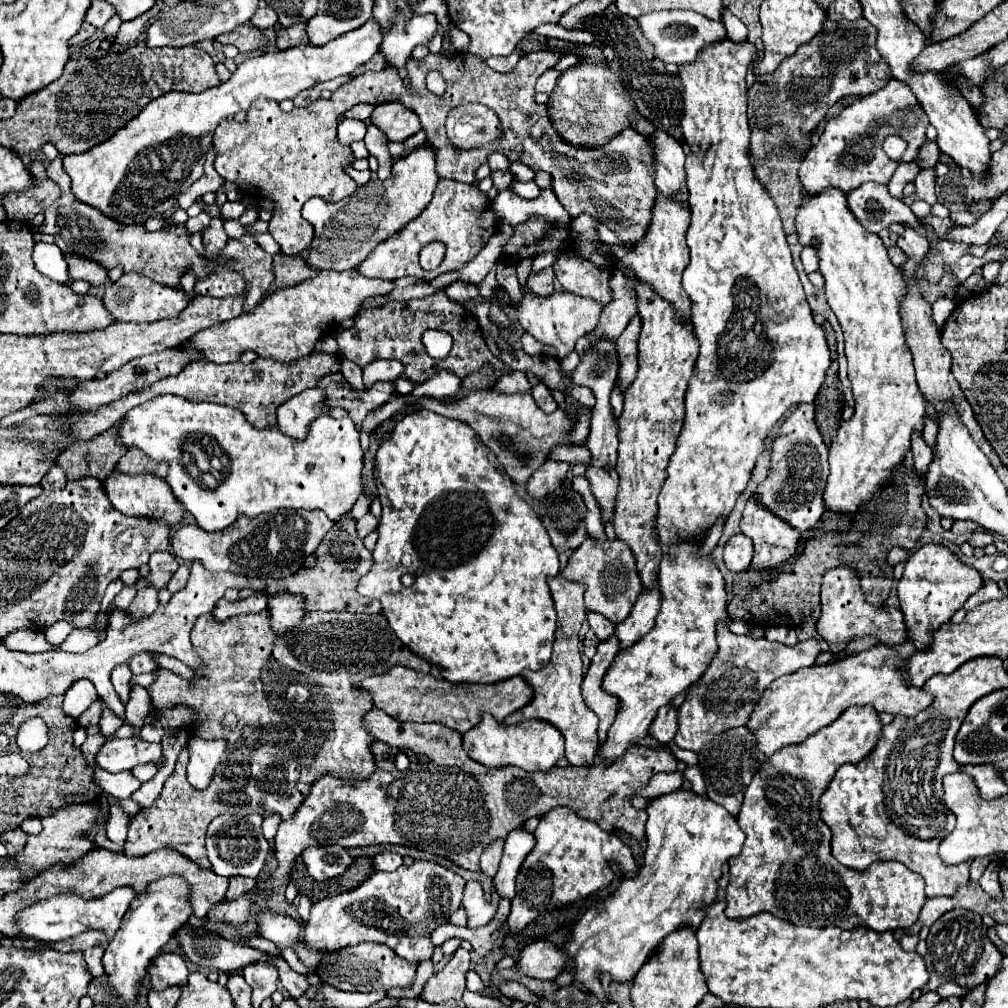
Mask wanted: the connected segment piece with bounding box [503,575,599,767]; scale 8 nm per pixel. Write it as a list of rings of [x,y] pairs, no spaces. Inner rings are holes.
[[[563,575],[549,577],[547,579],[551,587],[551,595],[555,601],[555,611],[557,611],[557,631],[555,631],[555,643],[553,643],[553,655],[549,665],[545,665],[541,671],[531,671],[525,669],[521,677],[525,677],[527,683],[531,683],[533,689],[533,699],[505,717],[503,723],[515,725],[527,719],[539,719],[551,723],[555,729],[559,729],[565,737],[565,759],[569,765],[575,767],[585,767],[593,765],[595,753],[599,749],[599,739],[597,739],[597,715],[585,707],[583,697],[581,697],[581,681],[583,681],[583,663],[581,663],[581,651],[579,651],[579,629],[581,621],[585,619],[585,605],[583,605],[583,593],[585,585],[577,581],[569,581]]]

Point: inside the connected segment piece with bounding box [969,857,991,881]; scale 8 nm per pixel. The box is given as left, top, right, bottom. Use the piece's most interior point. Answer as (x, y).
(978, 866)

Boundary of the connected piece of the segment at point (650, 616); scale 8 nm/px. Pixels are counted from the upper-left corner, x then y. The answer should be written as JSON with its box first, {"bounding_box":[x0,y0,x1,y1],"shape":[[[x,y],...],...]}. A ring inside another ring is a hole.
{"bounding_box":[615,587,659,649],"shape":[[[659,587],[653,589],[645,589],[641,593],[641,597],[637,599],[635,607],[631,609],[631,615],[621,621],[619,625],[615,625],[615,637],[619,639],[619,649],[629,649],[631,645],[635,645],[645,633],[649,633],[649,629],[653,627],[657,609],[659,609]]]}

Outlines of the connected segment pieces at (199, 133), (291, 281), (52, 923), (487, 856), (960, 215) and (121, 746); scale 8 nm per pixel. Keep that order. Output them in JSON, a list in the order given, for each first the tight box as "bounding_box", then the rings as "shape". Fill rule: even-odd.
[{"bounding_box":[63,19,381,225],"shape":[[[371,19],[361,29],[349,31],[321,47],[297,45],[277,53],[247,57],[229,81],[199,95],[167,93],[151,101],[109,141],[89,149],[89,153],[63,157],[63,169],[71,177],[71,191],[79,201],[123,225],[143,225],[151,217],[165,215],[177,205],[177,195],[203,175],[211,135],[223,119],[247,111],[257,97],[275,101],[295,99],[299,91],[315,83],[351,73],[377,53],[381,39],[381,27]]]},{"bounding_box":[263,253,317,297],"shape":[[[277,253],[275,261],[273,261],[273,275],[275,275],[273,285],[267,289],[267,293],[263,297],[271,295],[277,289],[299,285],[305,279],[315,277],[317,273],[309,273],[309,269],[305,269],[305,265],[301,265],[301,257],[285,257],[285,255]]]},{"bounding_box":[19,889,137,941],"shape":[[[115,889],[109,895],[101,897],[101,899],[81,899],[81,897],[73,897],[69,893],[63,893],[61,897],[51,897],[49,901],[39,901],[37,905],[31,905],[29,909],[23,909],[19,913],[19,927],[21,933],[35,939],[35,941],[63,941],[69,937],[77,937],[83,931],[91,931],[91,929],[99,929],[107,935],[107,939],[111,941],[115,931],[121,925],[121,917],[125,915],[125,909],[129,909],[129,901],[133,901],[137,893],[133,893],[133,889]]]},{"bounding_box":[481,843,503,877],"shape":[[[493,843],[489,849],[483,851],[483,855],[481,855],[481,871],[487,877],[493,877],[497,873],[501,853],[503,853],[503,843]]]},{"bounding_box":[949,212,980,226],"shape":[[[954,212],[949,215],[949,218],[954,225],[969,226],[975,223],[980,218],[979,215],[971,214],[969,212]]]},{"bounding_box":[95,735,161,773],"shape":[[[135,735],[131,739],[107,739],[95,755],[95,763],[109,773],[119,773],[141,763],[151,763],[159,757],[161,743],[145,743]]]}]

